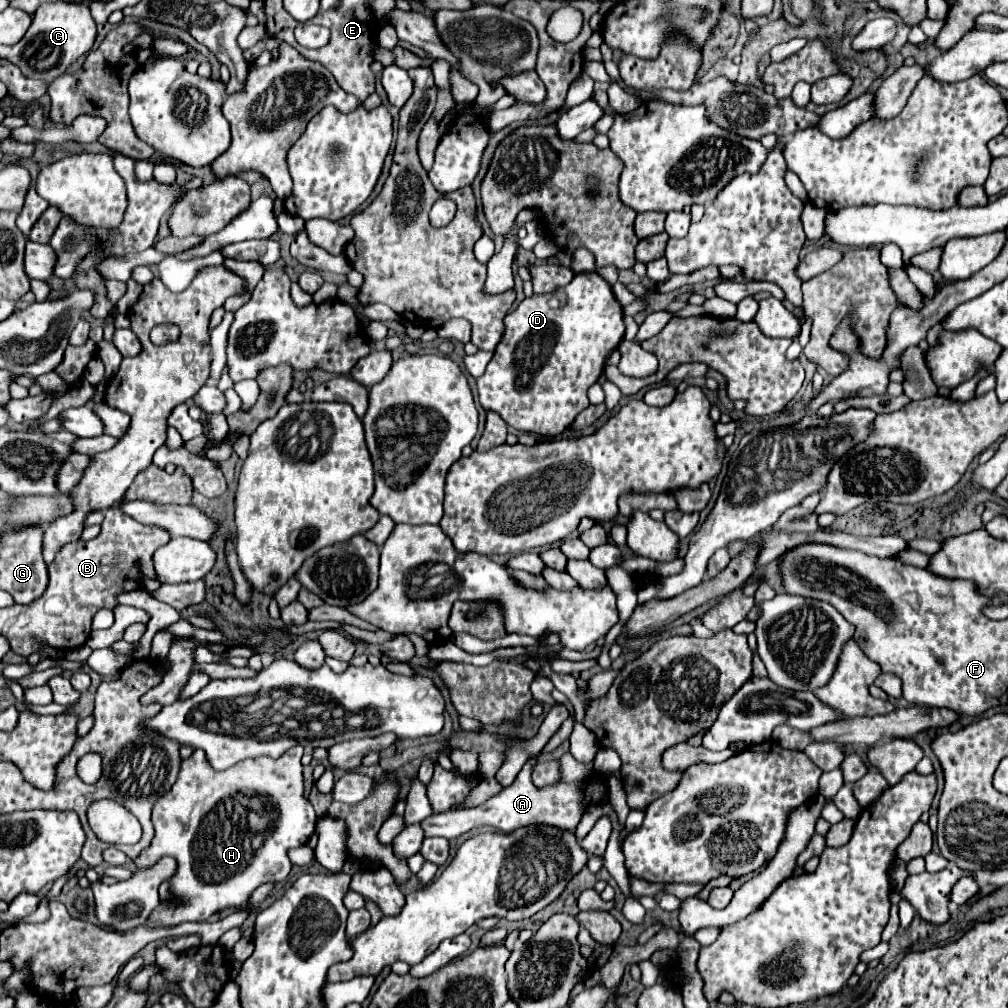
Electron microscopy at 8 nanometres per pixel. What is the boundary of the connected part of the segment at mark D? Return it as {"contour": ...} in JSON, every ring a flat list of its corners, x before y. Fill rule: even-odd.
{"contour":[[580,272,580,274,574,274,574,280,568,284,568,286,562,286,554,292,548,292,548,294,532,294,530,298,524,298,516,310,512,310,508,316,506,316,506,330,504,330,504,336,502,340,498,342,496,350,494,350,494,356,492,360,488,362,486,366,486,372,478,378,478,394,480,394,480,404,484,406,484,410,494,410,502,416,502,420,518,430,518,432,536,432,536,434,544,434,544,436,556,436,560,434,564,428,568,428,574,418,590,404,588,402,588,388,592,384,598,382,598,378,602,376,604,372,604,366,606,366,606,360,608,356,612,354,612,350,618,348,618,344,622,342,624,338,624,322,622,322,622,308,620,304,616,304,616,298,612,296,612,286,598,274,598,272]]}

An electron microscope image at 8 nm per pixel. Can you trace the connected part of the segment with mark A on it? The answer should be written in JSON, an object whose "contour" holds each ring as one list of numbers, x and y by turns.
{"contour":[[530,758,522,766,520,774,516,776,516,780,510,786,502,788,498,794,494,794,492,798,488,798,484,804,480,804,476,808,452,810,452,812,434,814,434,816,424,818,420,822,424,836,458,838,460,834,464,834,472,828,482,828,482,826,498,828,502,832,514,832,514,830,524,828,524,826,554,826,554,828,572,832,584,814,584,812,580,812,580,782,552,784,546,788,536,788,530,780,534,766,536,766,536,758]]}

